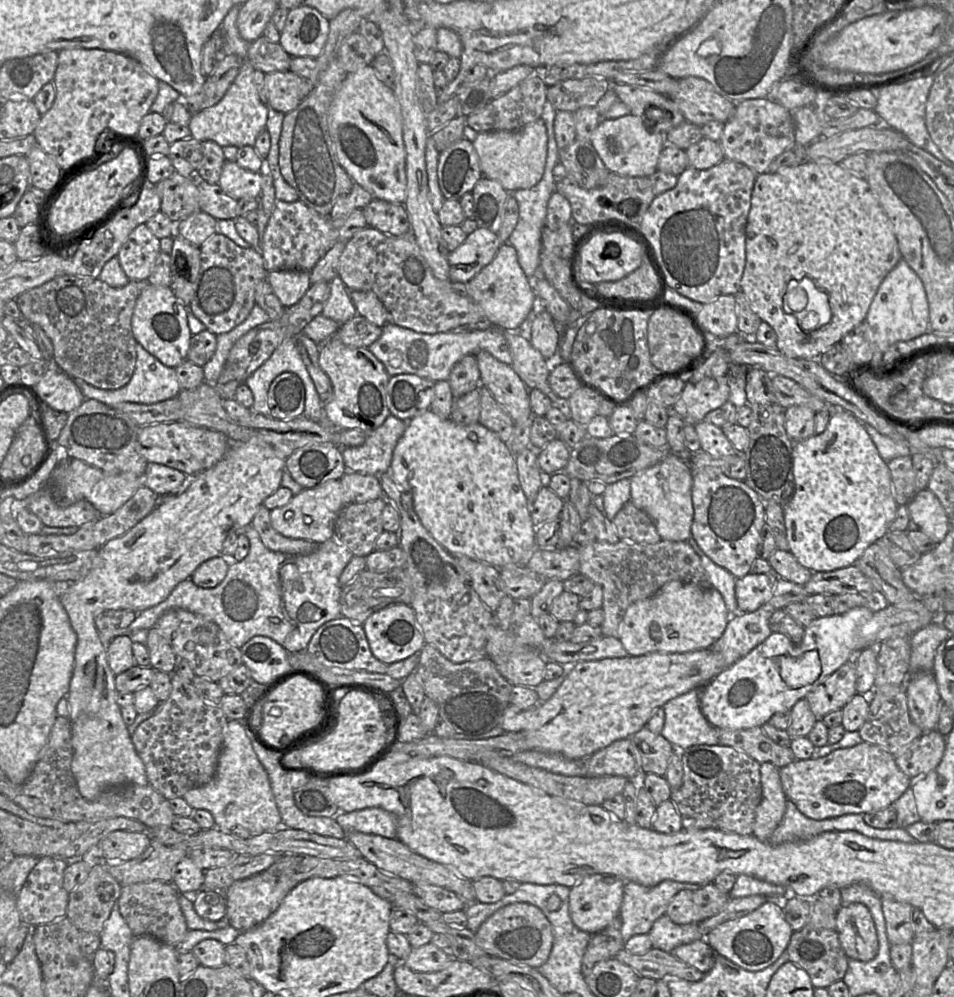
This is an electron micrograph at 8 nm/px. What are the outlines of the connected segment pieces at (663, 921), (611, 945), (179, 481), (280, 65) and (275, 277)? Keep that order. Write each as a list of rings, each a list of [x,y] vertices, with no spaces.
[[[666,915],[655,921],[648,935],[653,948],[667,953],[672,953],[680,945],[705,939],[705,934],[698,924],[678,925]]]
[[[616,916],[602,931],[592,935],[582,958],[581,971],[584,977],[588,975],[598,962],[615,957],[624,949],[624,939],[621,934],[622,921]]]
[[[148,463],[144,485],[159,496],[174,495],[183,484],[186,474],[175,468],[158,463]]]
[[[263,36],[252,42],[248,50],[253,68],[265,74],[289,70],[291,58],[279,43],[270,42]]]
[[[276,270],[266,274],[266,280],[284,307],[297,303],[311,286],[310,273],[296,270]]]

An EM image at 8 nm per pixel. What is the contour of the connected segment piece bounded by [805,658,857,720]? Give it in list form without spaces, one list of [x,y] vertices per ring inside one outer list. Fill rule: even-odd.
[[[854,658],[829,675],[823,683],[807,694],[811,711],[818,720],[842,708],[857,694]]]

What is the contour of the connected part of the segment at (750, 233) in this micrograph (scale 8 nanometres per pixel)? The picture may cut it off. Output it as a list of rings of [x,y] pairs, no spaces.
[[[806,160],[799,165],[782,167],[776,172],[766,172],[756,176],[746,224],[746,263],[741,278],[741,292],[747,296],[751,309],[762,322],[768,323],[775,330],[777,334],[775,347],[784,355],[791,358],[818,359],[840,342],[864,321],[882,281],[901,260],[893,227],[868,182],[849,172],[841,164]]]

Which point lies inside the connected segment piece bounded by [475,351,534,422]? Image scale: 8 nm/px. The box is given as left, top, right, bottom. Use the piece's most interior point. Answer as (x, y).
(507, 388)

